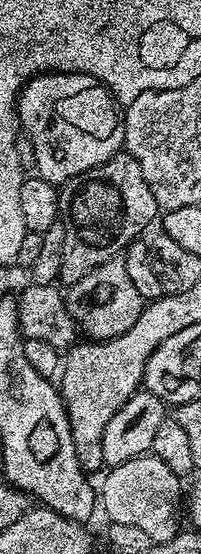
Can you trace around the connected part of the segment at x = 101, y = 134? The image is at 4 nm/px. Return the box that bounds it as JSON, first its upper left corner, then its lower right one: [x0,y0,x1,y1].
[17,73,125,187]

